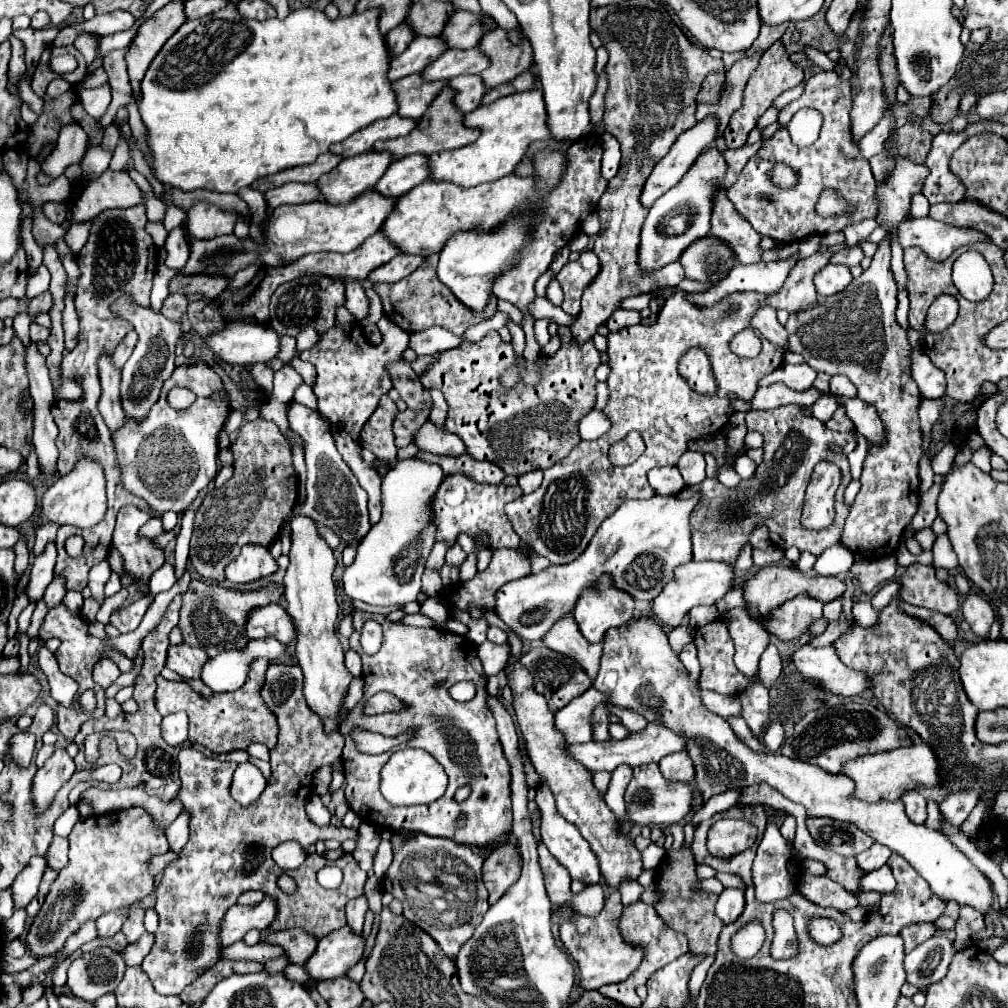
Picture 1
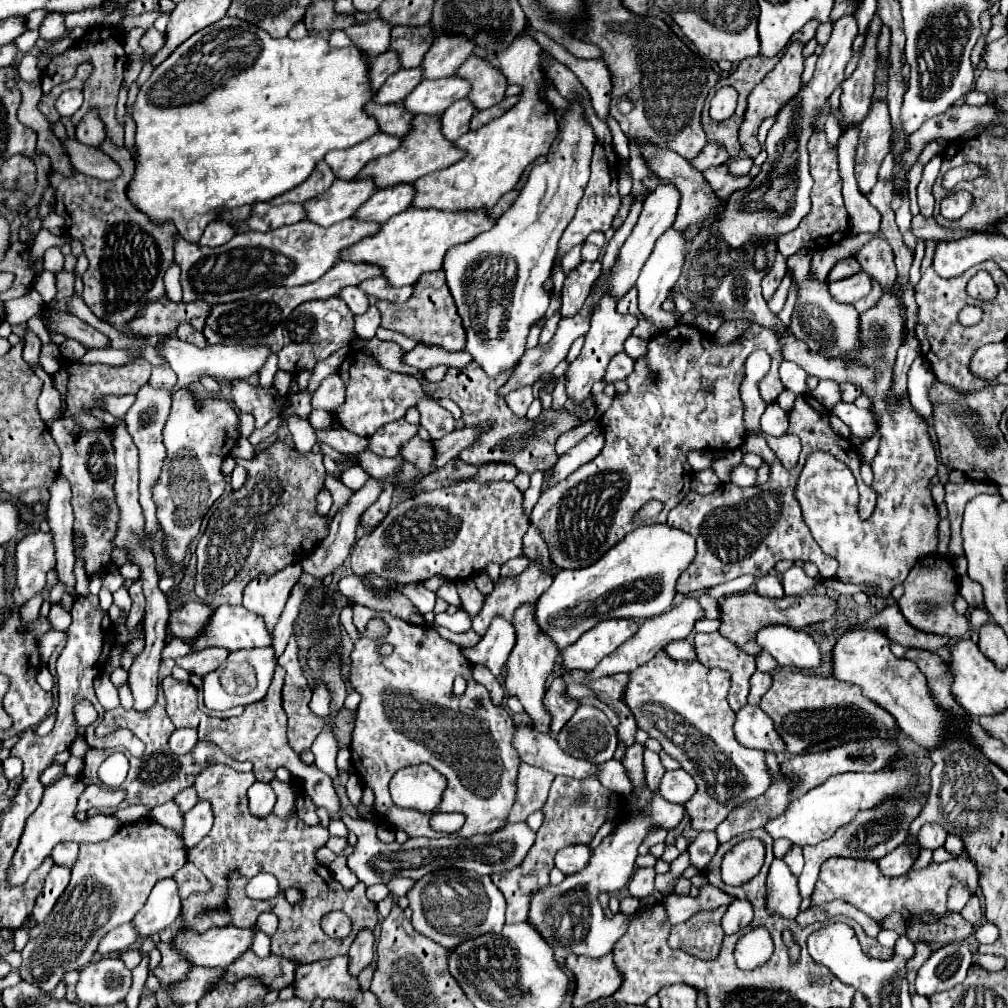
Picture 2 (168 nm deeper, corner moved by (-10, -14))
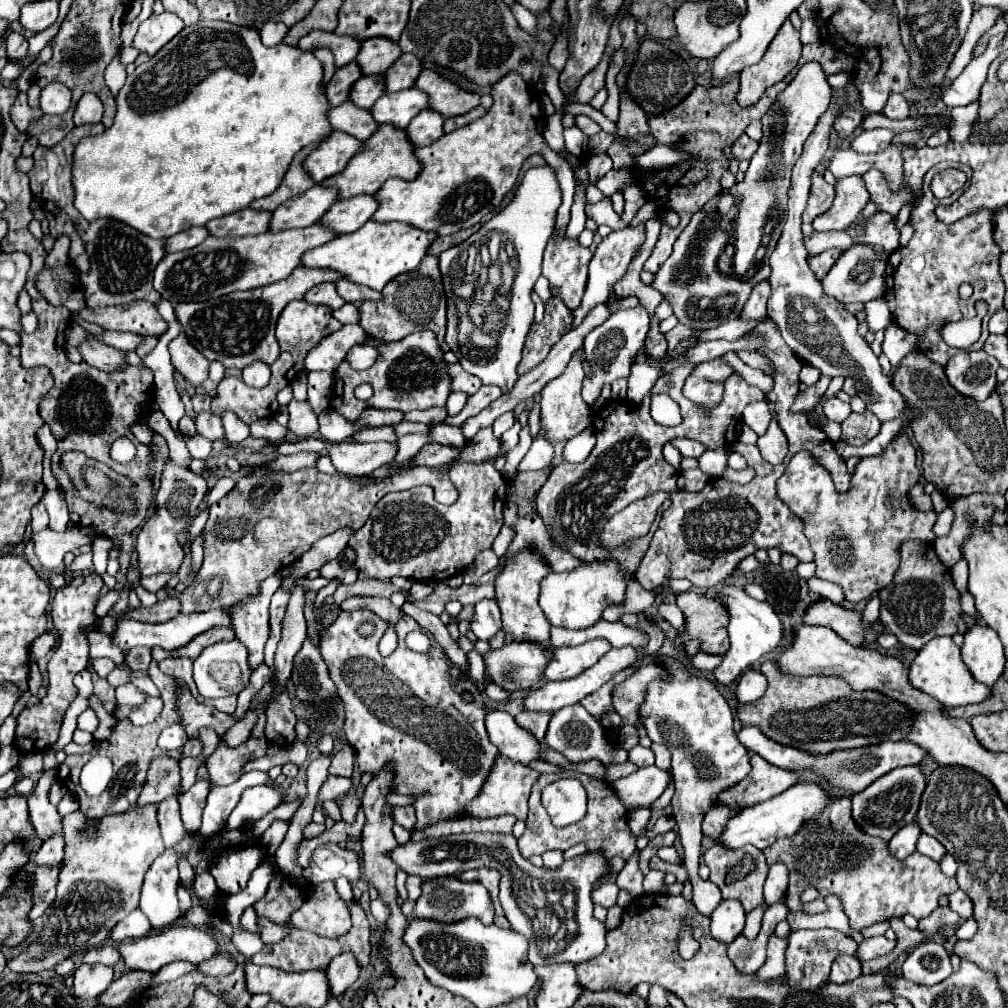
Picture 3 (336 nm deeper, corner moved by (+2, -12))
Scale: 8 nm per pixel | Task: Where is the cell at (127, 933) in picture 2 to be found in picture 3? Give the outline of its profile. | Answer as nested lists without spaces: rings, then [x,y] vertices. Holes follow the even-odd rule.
[[[134,910],[124,920],[120,920],[120,924],[116,924],[112,928],[108,938],[112,942],[122,942],[126,938],[142,938],[142,936],[146,936],[150,932],[150,928],[152,926],[148,924],[148,918],[140,910]]]

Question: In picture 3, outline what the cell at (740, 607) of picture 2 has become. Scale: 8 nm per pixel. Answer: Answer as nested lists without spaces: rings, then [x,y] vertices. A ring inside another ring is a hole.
[[[696,590],[684,592],[676,598],[678,608],[686,616],[684,632],[678,634],[676,644],[682,646],[684,640],[698,638],[702,642],[702,652],[724,654],[730,648],[728,642],[728,610],[720,600],[708,598]]]

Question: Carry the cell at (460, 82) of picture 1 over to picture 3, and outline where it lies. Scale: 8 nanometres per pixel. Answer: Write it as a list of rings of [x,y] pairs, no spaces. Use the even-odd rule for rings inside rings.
[[[424,108],[424,112],[420,112],[412,120],[412,124],[408,124],[406,132],[414,146],[432,144],[434,140],[438,140],[444,134],[444,118],[436,110]]]

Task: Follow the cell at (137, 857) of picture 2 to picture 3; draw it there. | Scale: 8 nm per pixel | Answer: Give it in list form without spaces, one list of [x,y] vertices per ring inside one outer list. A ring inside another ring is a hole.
[[[156,804],[100,818],[96,838],[80,836],[80,832],[88,829],[89,820],[80,811],[64,817],[64,864],[58,874],[56,900],[52,904],[54,912],[46,918],[42,934],[30,942],[28,948],[20,948],[20,954],[6,964],[8,970],[34,974],[40,970],[52,970],[62,960],[80,958],[88,950],[100,946],[108,932],[138,908],[144,874],[160,852],[164,852],[156,820]],[[104,888],[114,894],[104,894]]]

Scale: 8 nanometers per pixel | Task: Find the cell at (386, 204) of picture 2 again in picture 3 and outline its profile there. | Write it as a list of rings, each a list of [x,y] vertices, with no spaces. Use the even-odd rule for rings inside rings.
[[[360,194],[354,198],[338,200],[336,206],[320,218],[322,224],[332,228],[336,234],[348,234],[366,224],[376,212],[376,198],[372,194]]]

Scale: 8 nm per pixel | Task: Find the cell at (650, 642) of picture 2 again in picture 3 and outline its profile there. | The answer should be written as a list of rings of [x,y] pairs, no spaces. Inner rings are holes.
[[[624,646],[624,648],[612,648],[610,652],[606,652],[592,668],[588,668],[584,674],[578,674],[576,678],[568,678],[568,680],[558,680],[558,682],[546,682],[540,688],[532,690],[526,696],[524,708],[526,710],[534,710],[534,712],[556,712],[564,706],[570,704],[578,704],[584,696],[596,692],[602,684],[606,684],[608,680],[614,678],[616,672],[622,672],[624,668],[630,668],[634,662],[638,660],[638,650],[634,650],[632,646]]]

